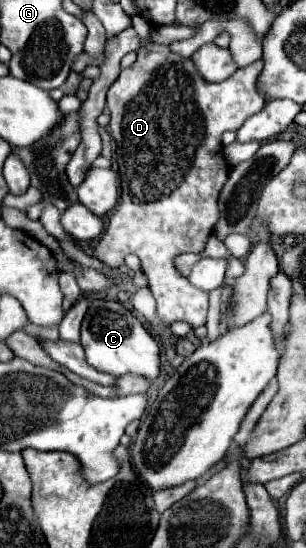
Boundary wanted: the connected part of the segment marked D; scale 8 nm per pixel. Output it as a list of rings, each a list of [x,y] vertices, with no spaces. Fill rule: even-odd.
[[[146,44],[138,50],[132,66],[124,68],[108,90],[106,106],[110,108],[110,134],[118,144],[116,162],[120,168],[120,204],[112,210],[108,228],[100,236],[94,256],[112,268],[120,268],[128,254],[136,254],[150,282],[156,300],[158,318],[170,328],[172,322],[184,320],[192,328],[206,324],[208,292],[198,290],[174,268],[174,258],[182,252],[202,252],[214,222],[218,220],[218,194],[228,178],[228,166],[222,156],[220,136],[226,130],[238,130],[246,118],[260,112],[264,98],[256,92],[256,78],[263,69],[263,60],[237,69],[224,82],[210,84],[198,78],[194,64],[186,58],[174,58],[168,46]],[[138,96],[138,106],[128,106]]]

